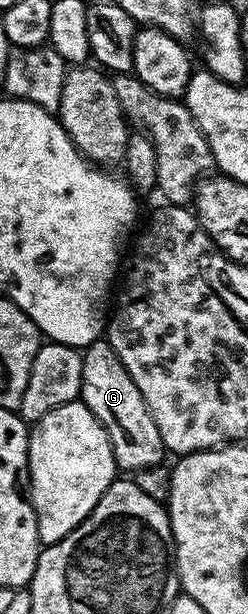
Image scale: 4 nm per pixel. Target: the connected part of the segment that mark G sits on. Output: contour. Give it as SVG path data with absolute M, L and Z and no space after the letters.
M99 338L90 347L84 348L81 360L83 381L80 402L85 403L105 426L118 468L125 473L136 473L148 467L162 466L164 459L161 458L167 455L163 437L159 437L159 428L143 401L143 393L139 393L139 385L131 381L131 373L127 373L123 361L119 361L119 353L115 353L108 341Z

